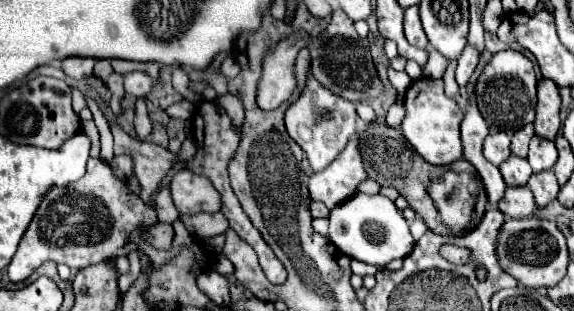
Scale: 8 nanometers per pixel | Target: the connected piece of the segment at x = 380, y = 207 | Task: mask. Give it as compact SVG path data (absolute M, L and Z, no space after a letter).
M353 194L343 204L337 204L329 214L329 240L349 258L373 264L377 268L383 268L395 258L405 258L413 250L413 236L409 232L407 220L403 214L395 208L395 204L381 196L369 196L369 194Z

